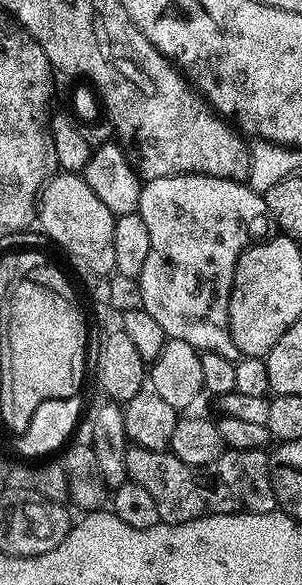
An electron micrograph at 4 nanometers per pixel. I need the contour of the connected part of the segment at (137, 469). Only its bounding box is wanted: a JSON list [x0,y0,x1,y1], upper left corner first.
[127,446,277,526]

